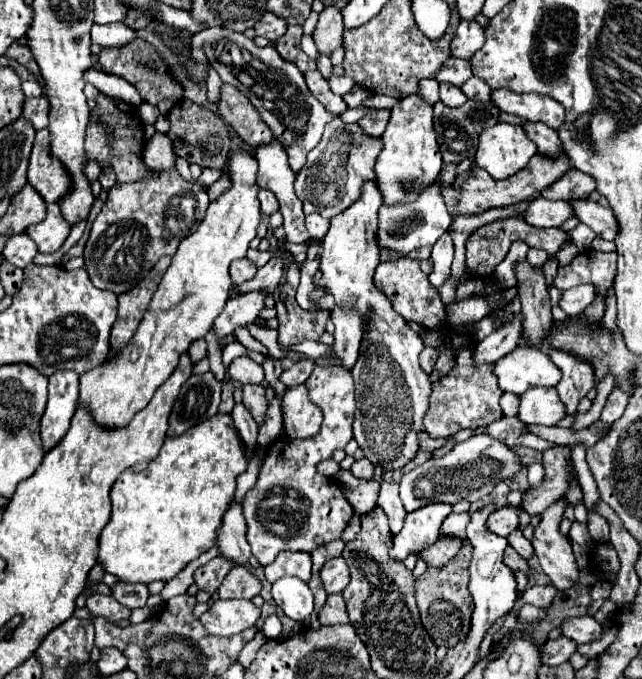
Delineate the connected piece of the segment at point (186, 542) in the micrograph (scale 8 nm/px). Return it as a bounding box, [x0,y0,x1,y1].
[98,414,246,584]

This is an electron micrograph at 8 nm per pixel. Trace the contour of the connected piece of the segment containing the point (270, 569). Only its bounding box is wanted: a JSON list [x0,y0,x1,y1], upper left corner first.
[264,552,312,582]

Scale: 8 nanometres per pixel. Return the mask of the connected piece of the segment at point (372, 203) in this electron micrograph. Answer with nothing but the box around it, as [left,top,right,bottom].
[318,182,432,472]

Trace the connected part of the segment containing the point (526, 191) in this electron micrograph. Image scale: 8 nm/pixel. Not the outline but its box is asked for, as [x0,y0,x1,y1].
[440,154,570,216]

